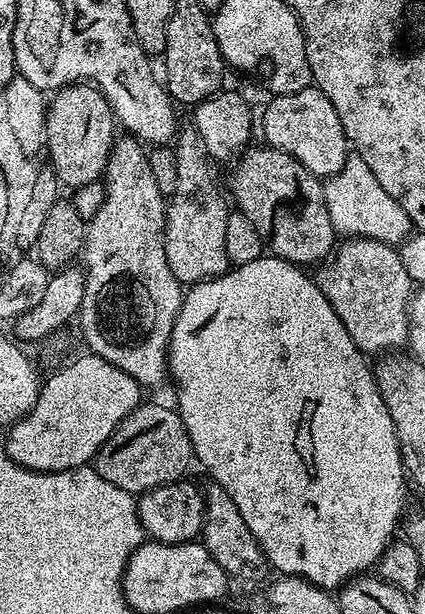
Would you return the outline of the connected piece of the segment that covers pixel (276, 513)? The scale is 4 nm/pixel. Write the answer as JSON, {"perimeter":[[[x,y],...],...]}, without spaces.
{"perimeter":[[[266,254],[264,257],[255,261],[247,261],[247,265],[242,267],[230,266],[228,271],[224,271],[219,277],[214,279],[205,279],[202,283],[194,283],[184,292],[181,300],[181,308],[175,317],[175,325],[171,329],[171,337],[169,338],[169,365],[167,368],[168,374],[171,376],[171,383],[177,386],[177,403],[175,402],[175,410],[180,415],[183,425],[187,429],[187,437],[193,446],[193,453],[196,462],[202,463],[209,470],[209,479],[221,486],[227,493],[227,497],[231,497],[231,501],[235,501],[235,506],[239,508],[239,514],[243,516],[243,521],[247,521],[247,529],[251,529],[251,533],[256,537],[257,543],[261,546],[261,553],[265,556],[268,566],[279,571],[282,576],[293,576],[295,578],[305,579],[309,583],[313,583],[317,587],[324,589],[340,589],[345,586],[351,579],[358,578],[362,573],[368,572],[370,569],[376,568],[378,561],[381,559],[381,554],[389,548],[389,544],[394,542],[396,533],[399,531],[399,524],[402,522],[403,514],[401,510],[405,507],[405,483],[407,487],[407,472],[405,463],[401,460],[401,442],[397,439],[395,433],[395,425],[391,421],[391,413],[387,413],[387,405],[383,405],[383,397],[377,388],[377,377],[374,368],[369,367],[367,355],[358,349],[351,339],[351,334],[347,333],[347,329],[343,327],[343,322],[339,321],[339,316],[331,307],[331,302],[327,301],[323,293],[317,287],[316,282],[312,278],[309,279],[304,275],[302,268],[295,263],[289,263],[285,259],[278,259],[276,255]]]}

